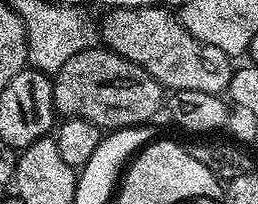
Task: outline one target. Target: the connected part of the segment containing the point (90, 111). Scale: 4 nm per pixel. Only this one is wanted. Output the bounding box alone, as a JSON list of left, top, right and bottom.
[52,46,165,130]

